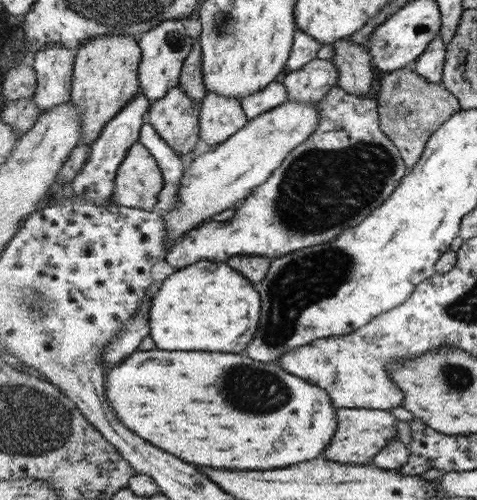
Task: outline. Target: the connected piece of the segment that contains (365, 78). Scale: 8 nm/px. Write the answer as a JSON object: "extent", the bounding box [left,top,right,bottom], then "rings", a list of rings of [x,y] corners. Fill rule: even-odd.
{"extent":[331,40,373,96],"rings":[[[345,40],[337,41],[332,45],[335,55],[331,62],[335,63],[335,67],[339,71],[335,84],[345,89],[345,92],[352,93],[355,96],[372,96],[369,90],[371,90],[371,82],[373,82],[373,70],[371,70],[371,56],[367,54],[367,50],[361,45],[345,42]]]}

